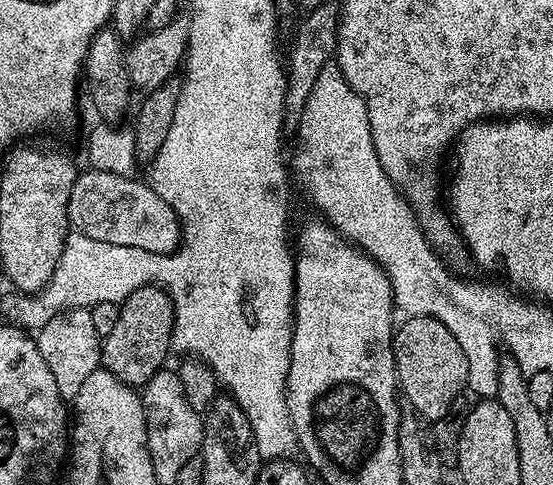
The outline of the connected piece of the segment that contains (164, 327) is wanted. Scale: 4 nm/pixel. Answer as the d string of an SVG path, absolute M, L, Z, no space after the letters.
M158 285L142 287L132 293L132 295L121 304L117 326L113 328L113 333L102 336L101 339L101 363L109 372L113 373L123 383L130 387L142 389L156 373L164 366L167 354L172 354L171 334L175 324L175 306L167 295L166 291Z

